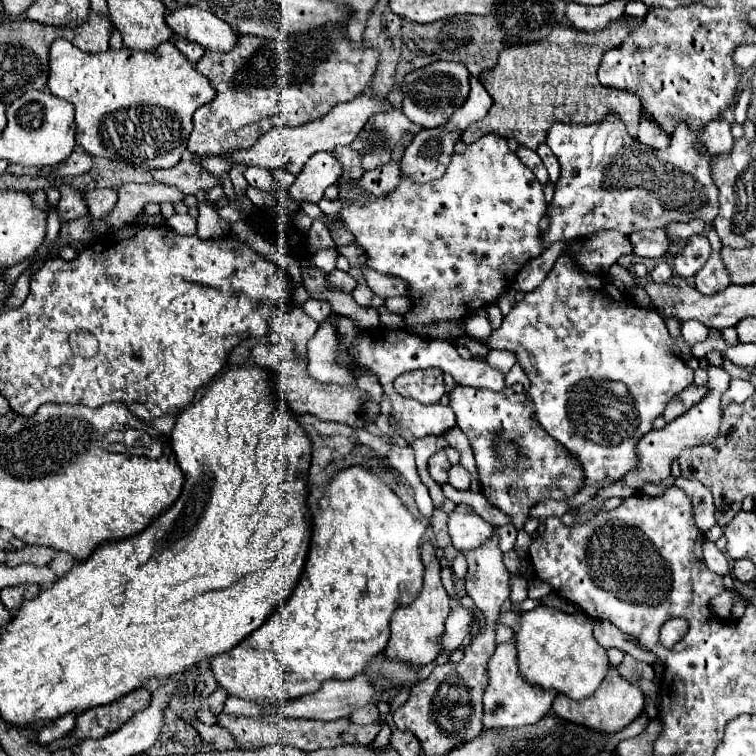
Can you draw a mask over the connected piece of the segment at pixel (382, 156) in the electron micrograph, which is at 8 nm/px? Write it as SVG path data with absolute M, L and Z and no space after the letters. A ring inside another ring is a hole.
M383 147L381 151L371 151L367 155L363 155L363 169L375 169L379 165L385 165L391 161L391 147Z

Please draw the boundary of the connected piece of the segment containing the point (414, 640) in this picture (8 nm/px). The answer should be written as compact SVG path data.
M431 543L421 545L421 557L425 565L425 581L419 597L407 605L399 607L393 617L391 617L391 639L387 643L385 655L391 659L401 659L413 665L427 665L439 655L437 641L441 639L443 633L443 623L451 611L451 599L441 583L441 565L435 559L435 549Z

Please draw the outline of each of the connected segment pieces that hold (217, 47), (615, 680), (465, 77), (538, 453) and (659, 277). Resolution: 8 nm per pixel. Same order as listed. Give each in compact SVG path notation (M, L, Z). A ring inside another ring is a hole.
M185 5L165 17L177 37L199 43L211 51L231 51L237 43L237 33L217 15Z
M609 667L609 673L605 675L601 687L591 697L587 697L583 701L575 701L575 699L569 699L567 695L559 693L555 697L555 701L553 701L553 713L557 717L567 719L567 721L573 721L573 723L587 725L587 727L593 727L593 729L603 731L603 733L615 733L615 731L623 729L641 711L643 711L643 691L639 689L639 685L623 679L619 675L619 669L617 667Z
M435 61L427 67L421 67L405 77L401 83L401 89L405 93L403 99L403 113L417 125L425 129L441 127L449 121L453 111L465 103L469 95L469 71L463 63L451 63L451 61Z
M455 387L453 391L449 391L449 405L457 415L457 427L469 437L469 443L473 447L485 497L497 509L507 513L517 529L523 529L529 517L529 509L539 501L569 499L583 487L583 469L575 465L569 459L567 451L535 421L529 395L519 395L511 387L505 387L503 391ZM495 433L501 433L503 437L513 441L527 455L527 459L517 463L515 467L499 463L491 445Z
M661 261L661 263L651 271L651 279L653 279L655 283L667 283L667 281L671 279L671 275L673 275L673 269L671 269L669 263L665 263L665 261Z

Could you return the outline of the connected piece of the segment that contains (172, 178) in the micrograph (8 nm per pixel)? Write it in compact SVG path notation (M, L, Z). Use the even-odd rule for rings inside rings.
M181 161L169 169L153 169L151 175L155 181L179 187L185 195L195 195L197 191L203 191L203 189L209 191L217 183L213 175L209 175L193 161Z

